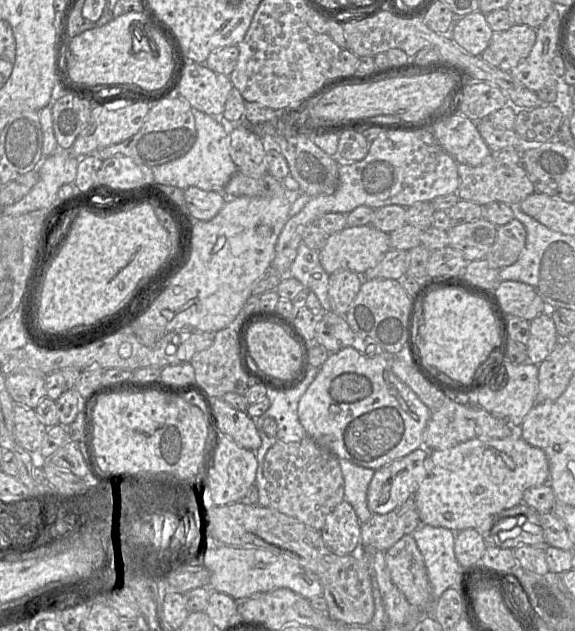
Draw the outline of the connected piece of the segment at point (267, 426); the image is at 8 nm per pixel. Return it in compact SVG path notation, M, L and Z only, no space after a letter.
M312 367L305 380L297 388L271 395L271 404L266 412L259 417L252 417L261 438L261 446L255 451L258 462L255 486L258 490L259 505L263 507L270 507L267 481L263 475L263 463L265 455L267 451L277 442L290 443L301 441L308 437L298 418L298 403L302 395L306 392L307 388L316 377L318 369L319 368Z

